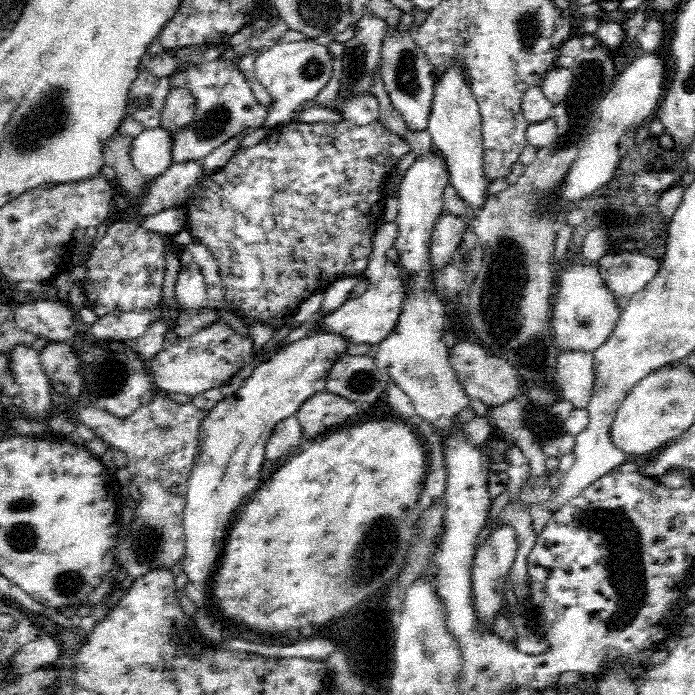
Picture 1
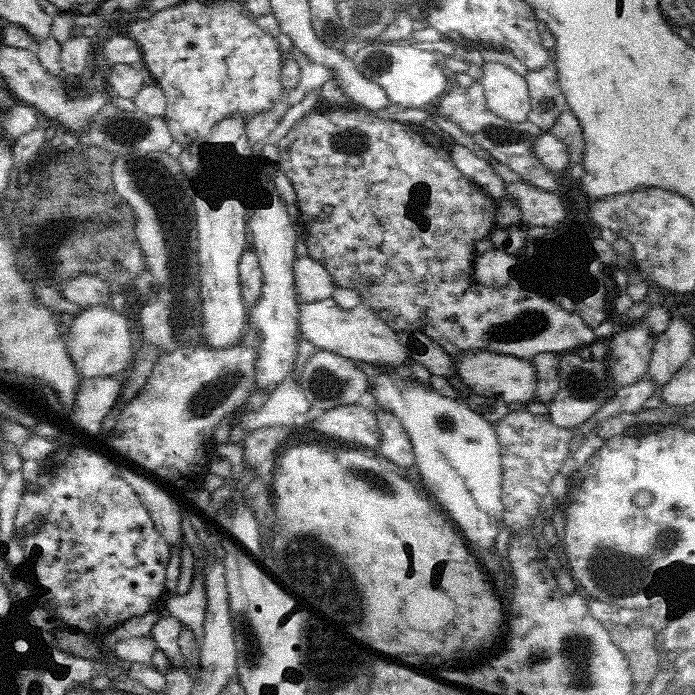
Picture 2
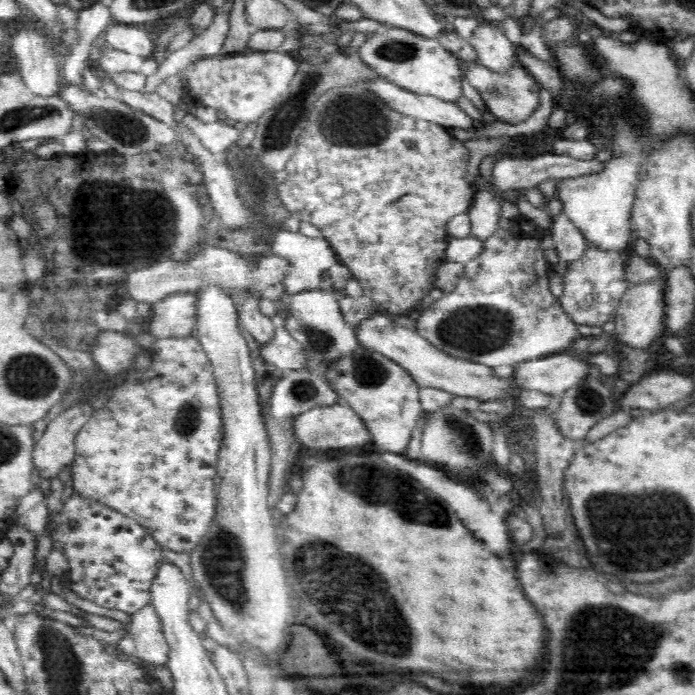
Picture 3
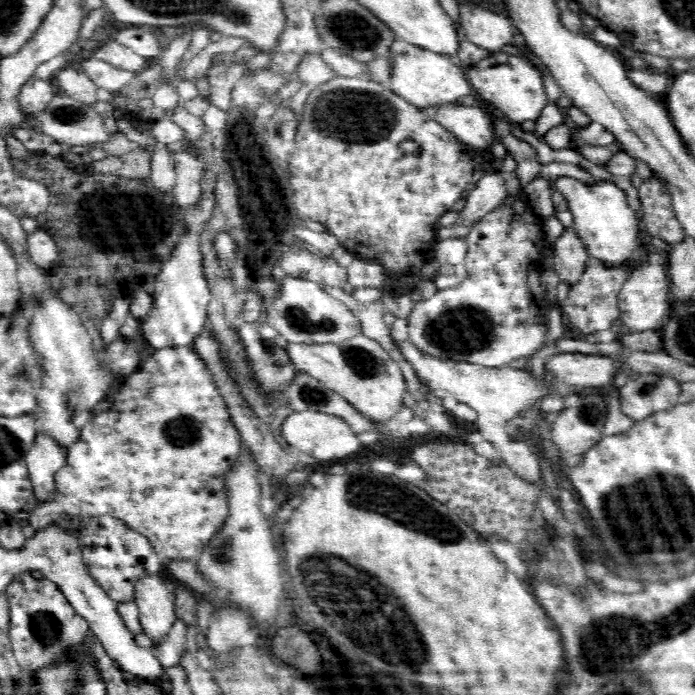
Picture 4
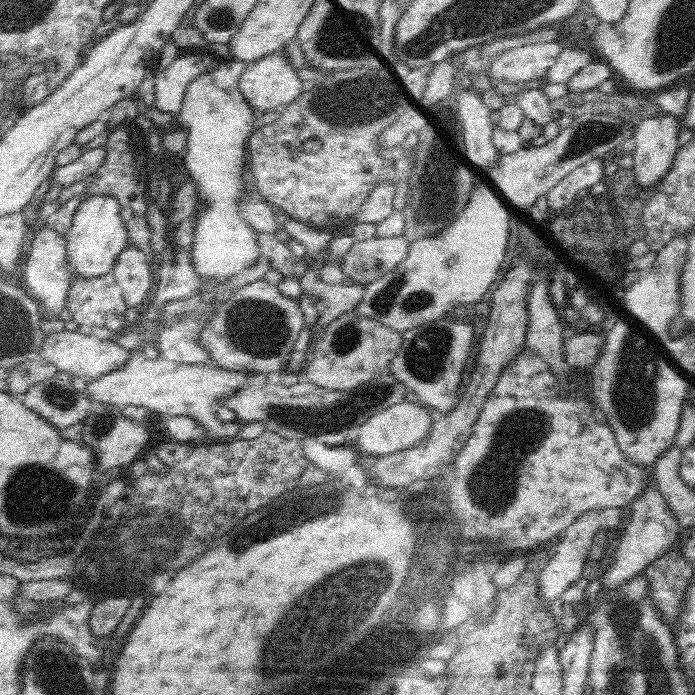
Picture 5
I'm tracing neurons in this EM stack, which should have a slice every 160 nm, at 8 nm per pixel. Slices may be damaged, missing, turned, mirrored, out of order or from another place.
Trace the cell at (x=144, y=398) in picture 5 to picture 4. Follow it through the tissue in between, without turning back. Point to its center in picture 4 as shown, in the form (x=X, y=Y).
(x=499, y=395)

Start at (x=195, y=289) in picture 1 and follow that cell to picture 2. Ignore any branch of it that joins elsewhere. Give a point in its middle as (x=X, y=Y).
(x=494, y=267)

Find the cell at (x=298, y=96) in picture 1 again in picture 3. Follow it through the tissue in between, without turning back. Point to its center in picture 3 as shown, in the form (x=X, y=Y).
(x=420, y=65)

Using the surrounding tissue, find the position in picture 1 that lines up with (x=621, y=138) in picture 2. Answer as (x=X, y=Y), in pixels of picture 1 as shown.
(x=71, y=135)

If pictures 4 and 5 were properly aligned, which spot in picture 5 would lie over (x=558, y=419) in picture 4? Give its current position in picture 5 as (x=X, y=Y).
(x=139, y=416)

